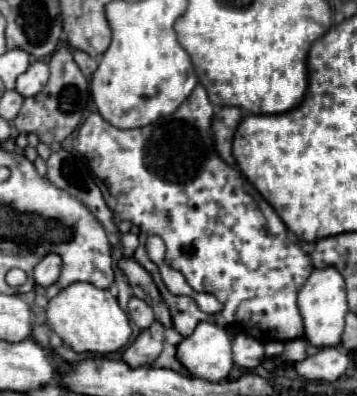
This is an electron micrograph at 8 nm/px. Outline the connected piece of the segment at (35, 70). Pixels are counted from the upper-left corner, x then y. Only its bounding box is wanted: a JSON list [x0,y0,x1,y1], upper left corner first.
[17,62,49,98]

